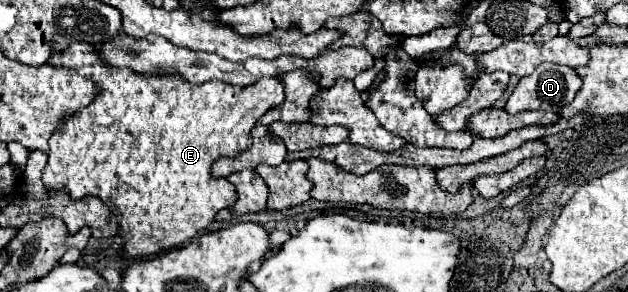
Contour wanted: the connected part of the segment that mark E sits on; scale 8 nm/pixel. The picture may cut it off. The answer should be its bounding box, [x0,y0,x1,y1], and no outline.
[43,43,283,257]

